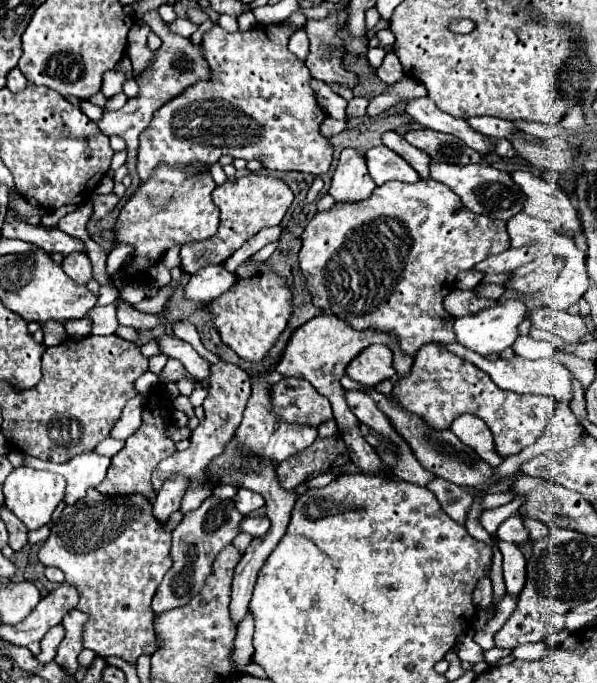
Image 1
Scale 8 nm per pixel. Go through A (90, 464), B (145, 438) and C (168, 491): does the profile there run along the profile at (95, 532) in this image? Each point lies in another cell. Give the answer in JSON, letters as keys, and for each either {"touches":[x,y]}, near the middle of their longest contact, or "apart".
{"A":{"touches":[82,499]},"B":{"touches":[122,496]},"C":{"touches":[153,515]}}

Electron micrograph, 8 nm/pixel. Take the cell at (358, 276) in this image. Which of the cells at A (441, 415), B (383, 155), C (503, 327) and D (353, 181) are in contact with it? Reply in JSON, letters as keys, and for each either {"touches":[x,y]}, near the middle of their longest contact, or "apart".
{"A":{"touches":[425,344]},"B":{"touches":[399,181]},"C":{"touches":[453,330]},"D":{"touches":[357,201]}}

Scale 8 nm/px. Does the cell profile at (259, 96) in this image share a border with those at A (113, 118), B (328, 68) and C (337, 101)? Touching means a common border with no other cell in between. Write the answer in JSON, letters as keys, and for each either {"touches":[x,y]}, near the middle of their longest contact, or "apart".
{"A":{"touches":[171,99]},"B":{"touches":[308,70]},"C":{"touches":[317,98]}}

